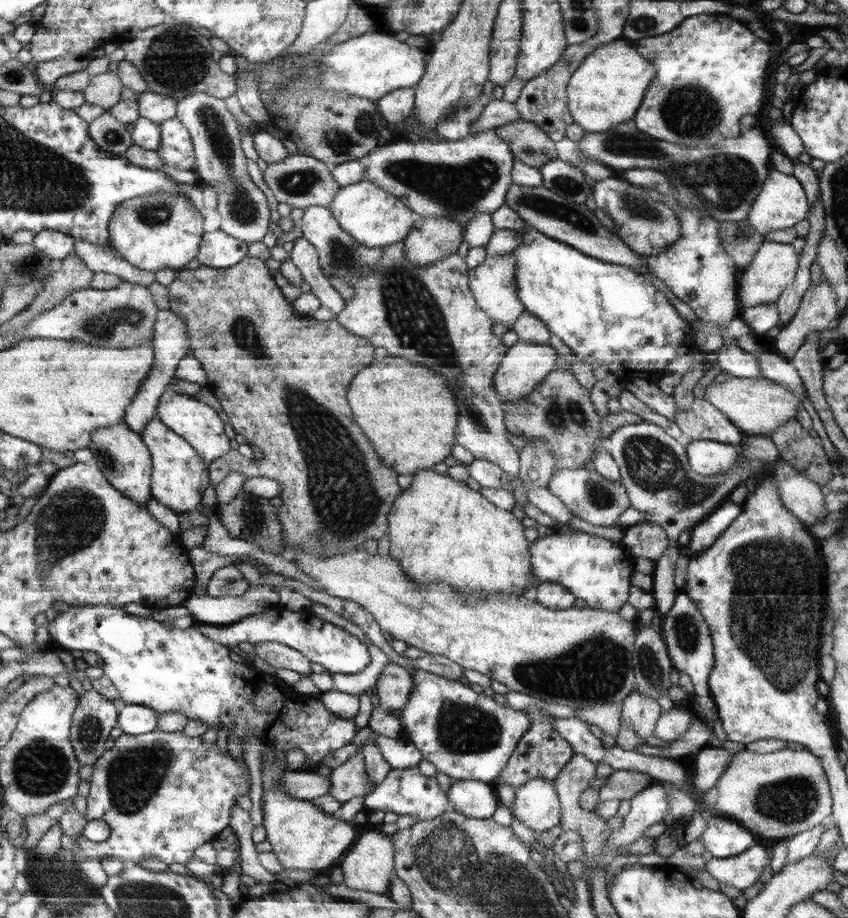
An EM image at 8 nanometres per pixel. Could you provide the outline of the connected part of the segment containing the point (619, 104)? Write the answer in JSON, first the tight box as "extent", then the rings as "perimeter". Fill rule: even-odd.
{"extent":[567,38,656,133],"perimeter":[[[625,38],[600,45],[582,63],[576,65],[568,81],[567,103],[574,123],[586,132],[599,133],[632,120],[634,112],[642,104],[642,98],[646,97],[656,72],[655,64],[642,58]]]}

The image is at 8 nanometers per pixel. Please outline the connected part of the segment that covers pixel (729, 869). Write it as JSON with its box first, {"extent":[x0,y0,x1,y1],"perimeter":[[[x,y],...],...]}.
{"extent":[704,844,770,891],"perimeter":[[[758,844],[750,846],[738,856],[713,857],[705,863],[704,868],[720,882],[720,885],[732,886],[743,891],[758,882],[762,871],[768,865],[770,864],[768,864],[766,847]]]}

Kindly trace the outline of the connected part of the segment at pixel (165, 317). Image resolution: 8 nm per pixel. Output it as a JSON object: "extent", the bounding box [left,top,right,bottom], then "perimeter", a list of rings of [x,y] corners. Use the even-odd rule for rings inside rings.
{"extent":[124,309,192,435],"perimeter":[[[170,309],[158,310],[156,322],[154,322],[154,334],[152,336],[154,337],[155,361],[151,366],[151,372],[143,380],[142,388],[132,398],[131,405],[127,408],[127,417],[124,418],[124,424],[128,425],[128,429],[136,432],[138,435],[155,418],[156,409],[159,408],[160,398],[168,390],[168,385],[174,382],[172,378],[179,360],[182,360],[184,356],[191,352],[192,345],[185,320],[179,314],[173,313]]]}

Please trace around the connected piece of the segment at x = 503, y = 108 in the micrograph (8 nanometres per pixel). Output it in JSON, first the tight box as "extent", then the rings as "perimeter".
{"extent":[472,99,521,134],"perimeter":[[[504,99],[491,100],[479,120],[472,124],[472,134],[497,128],[503,124],[514,122],[521,118],[520,112],[516,108],[515,102],[508,102]]]}

